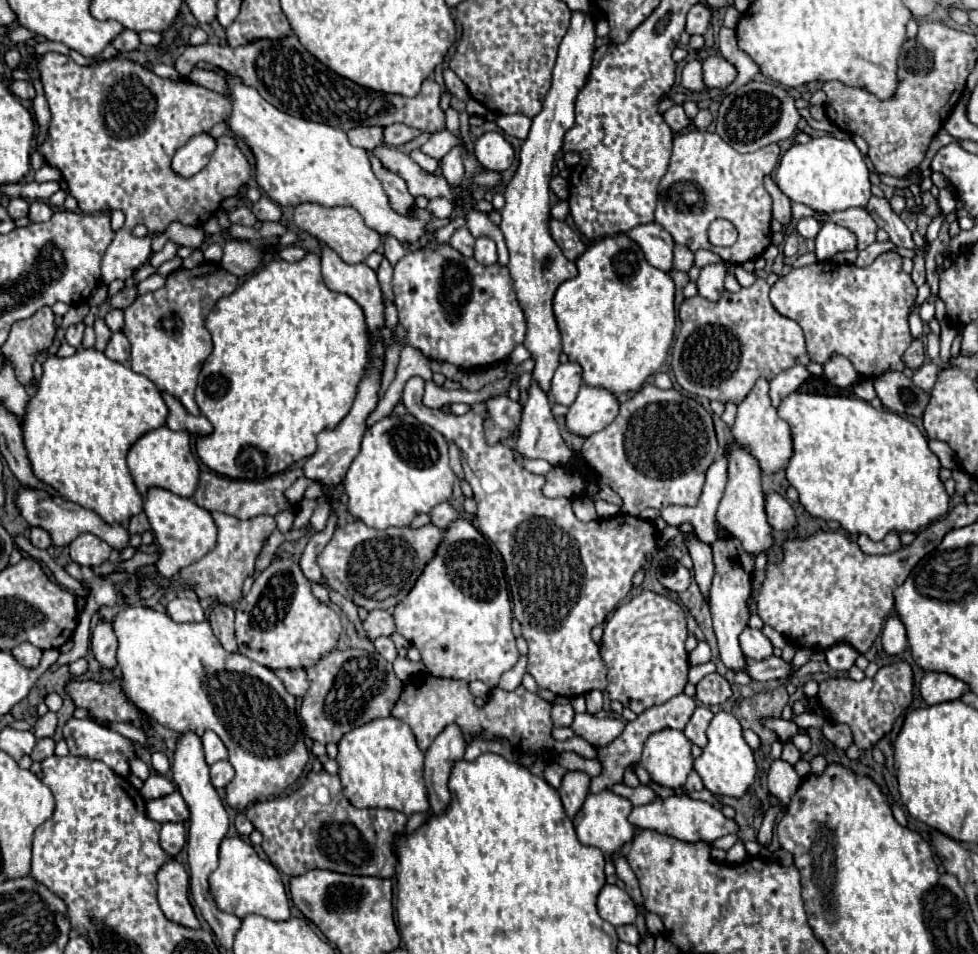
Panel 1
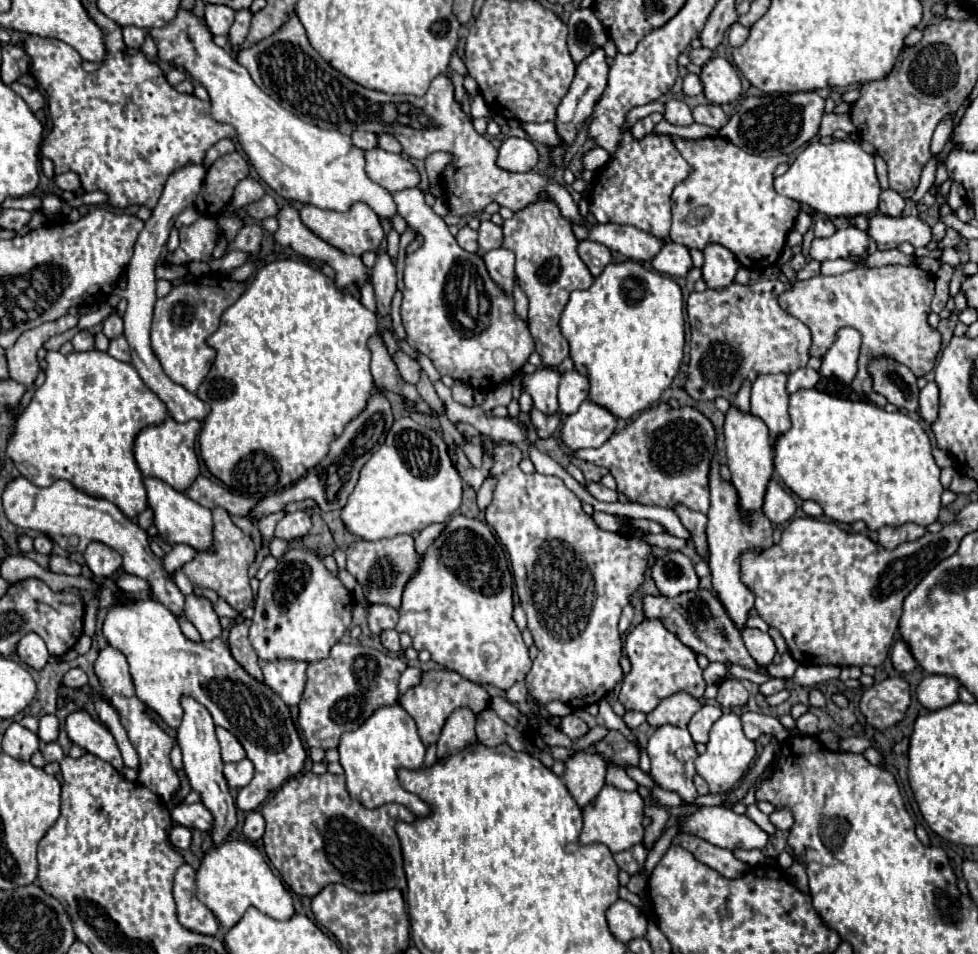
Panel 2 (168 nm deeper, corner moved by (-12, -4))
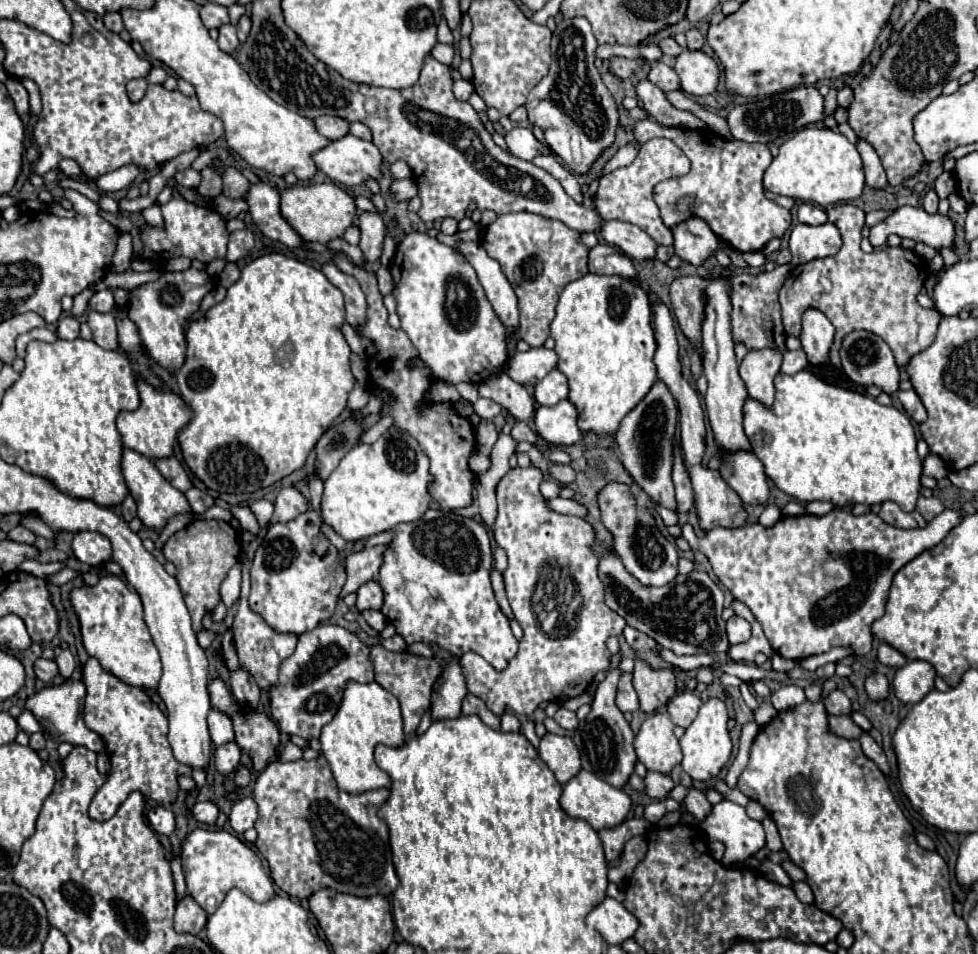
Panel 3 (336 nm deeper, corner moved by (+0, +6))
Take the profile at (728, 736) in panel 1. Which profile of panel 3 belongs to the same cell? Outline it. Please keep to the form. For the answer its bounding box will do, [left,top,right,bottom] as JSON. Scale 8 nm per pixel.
[679,698,733,782]

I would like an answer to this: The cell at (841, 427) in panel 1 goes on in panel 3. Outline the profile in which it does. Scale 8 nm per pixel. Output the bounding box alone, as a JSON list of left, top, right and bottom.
[743,370,923,512]

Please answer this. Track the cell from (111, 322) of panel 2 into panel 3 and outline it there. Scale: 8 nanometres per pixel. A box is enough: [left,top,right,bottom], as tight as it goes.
[89,290,115,312]

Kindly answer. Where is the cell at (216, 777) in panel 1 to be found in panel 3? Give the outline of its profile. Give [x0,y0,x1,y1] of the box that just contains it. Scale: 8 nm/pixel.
[215,742,241,774]

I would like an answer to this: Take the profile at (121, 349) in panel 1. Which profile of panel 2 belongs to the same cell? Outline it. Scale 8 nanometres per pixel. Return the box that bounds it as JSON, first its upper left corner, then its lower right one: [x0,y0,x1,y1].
[107,336,131,362]

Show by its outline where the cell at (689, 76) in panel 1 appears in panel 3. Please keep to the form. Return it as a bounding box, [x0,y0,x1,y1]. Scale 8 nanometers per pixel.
[647,60,679,92]

